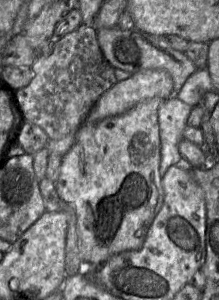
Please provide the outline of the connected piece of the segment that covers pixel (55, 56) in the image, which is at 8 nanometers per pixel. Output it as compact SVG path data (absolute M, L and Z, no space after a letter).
M81 24L63 36L49 56L38 56L31 66L34 77L29 85L17 90L17 99L27 122L41 127L50 140L76 132L103 93L118 81L114 67L104 57L94 25Z

